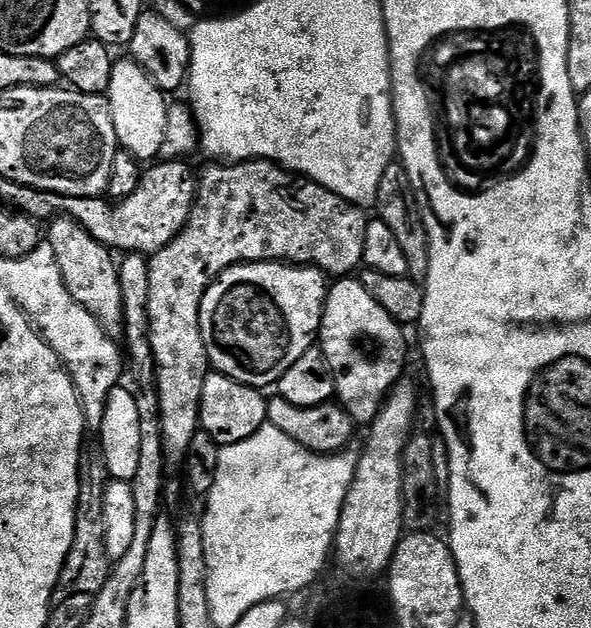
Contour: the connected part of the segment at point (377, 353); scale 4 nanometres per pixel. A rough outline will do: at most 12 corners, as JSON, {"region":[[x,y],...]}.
{"region":[[357,279],[329,285],[319,348],[365,427],[402,380],[406,330]]}

